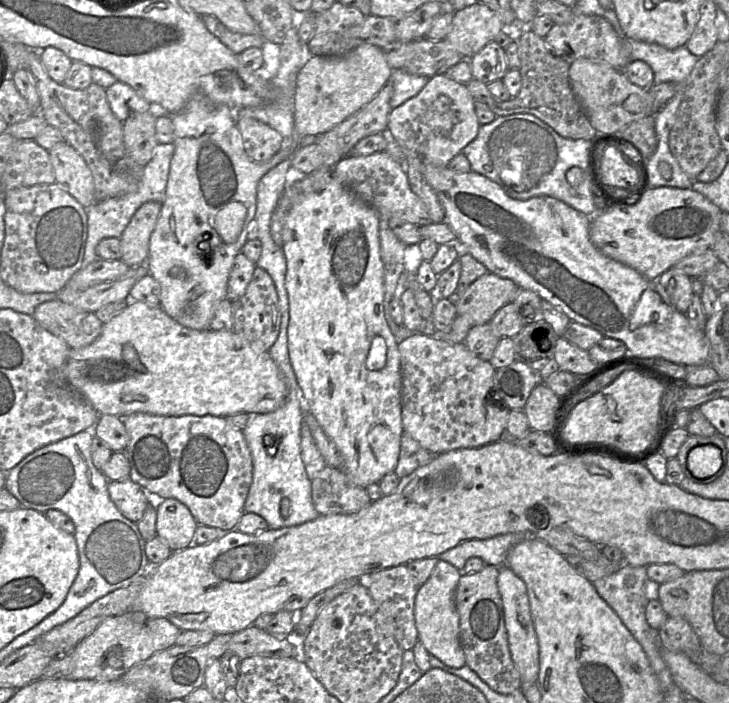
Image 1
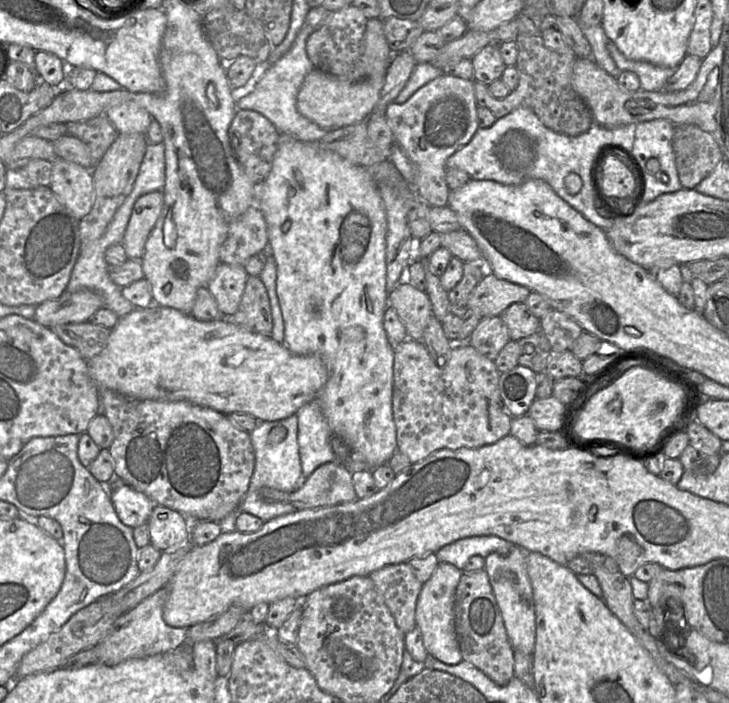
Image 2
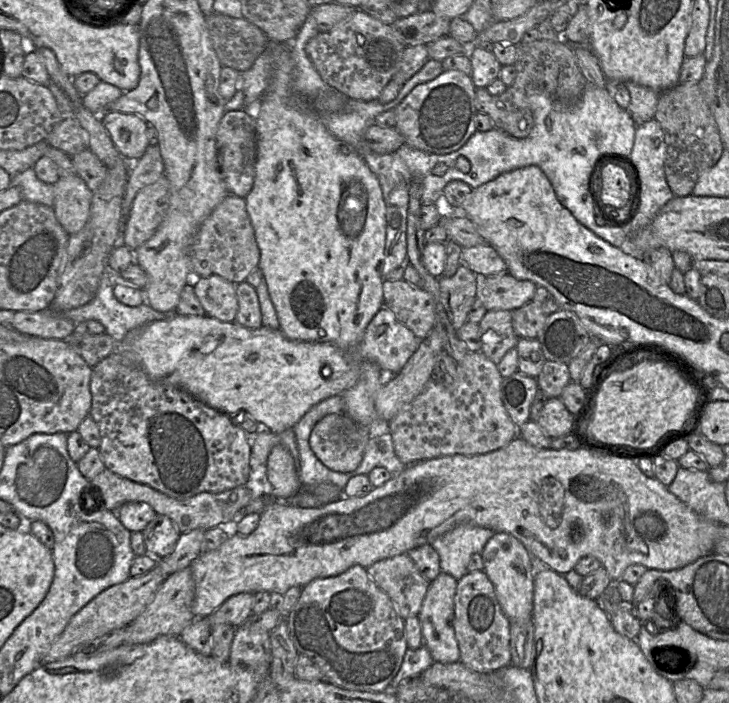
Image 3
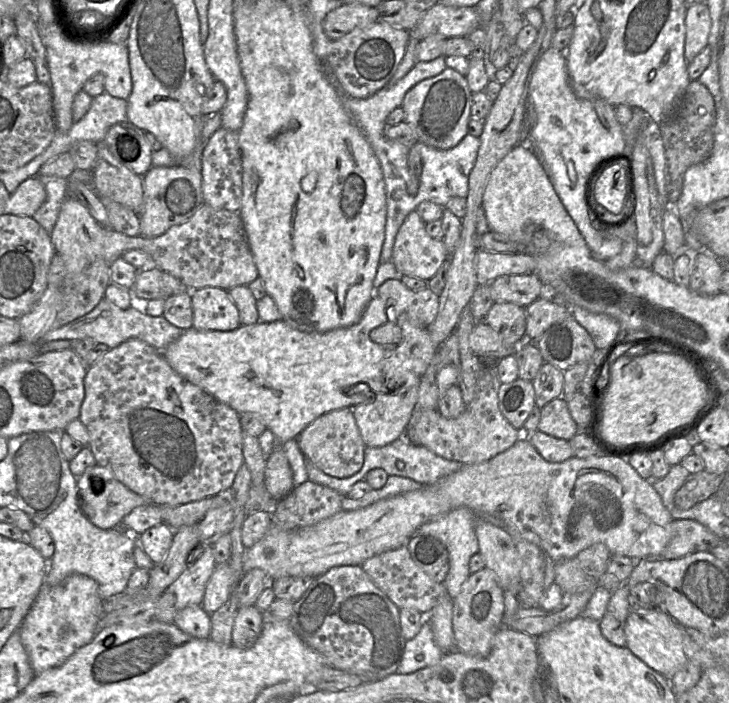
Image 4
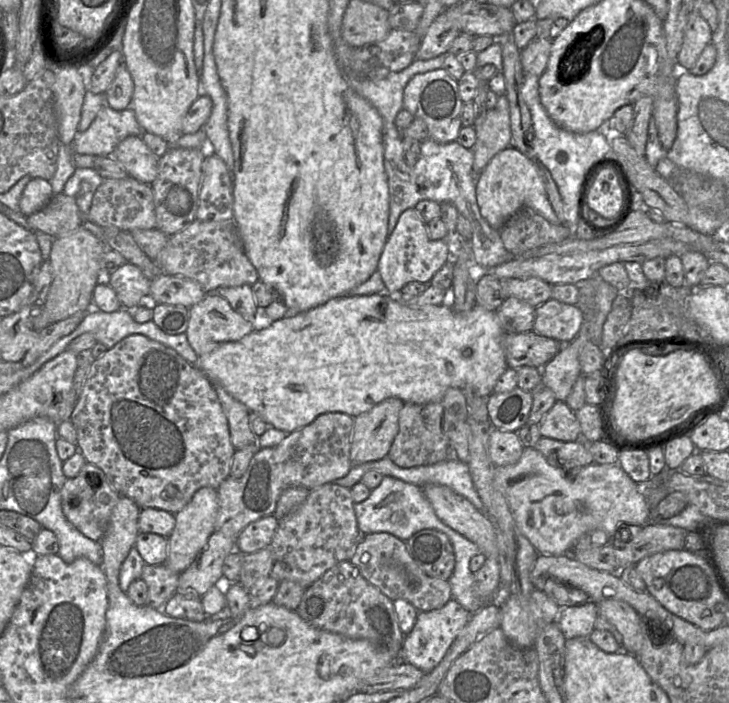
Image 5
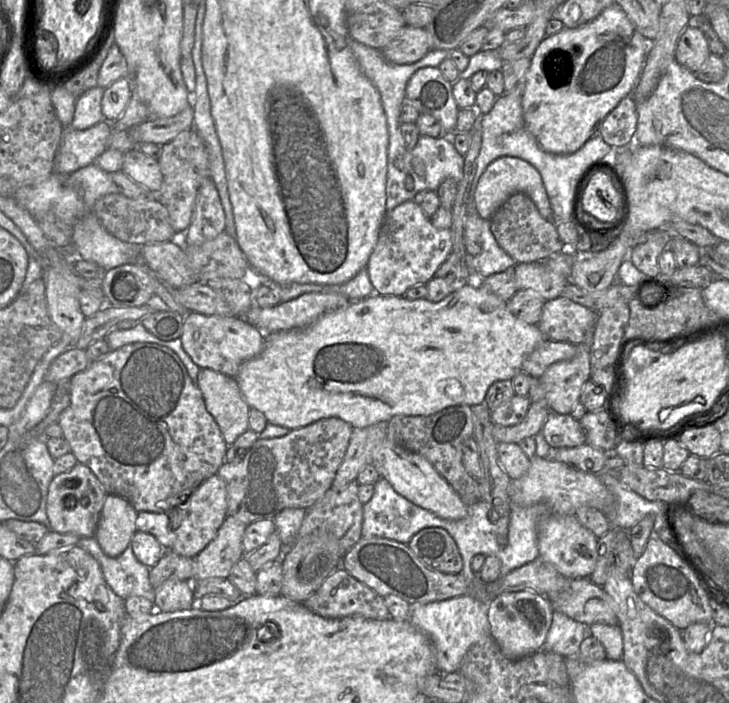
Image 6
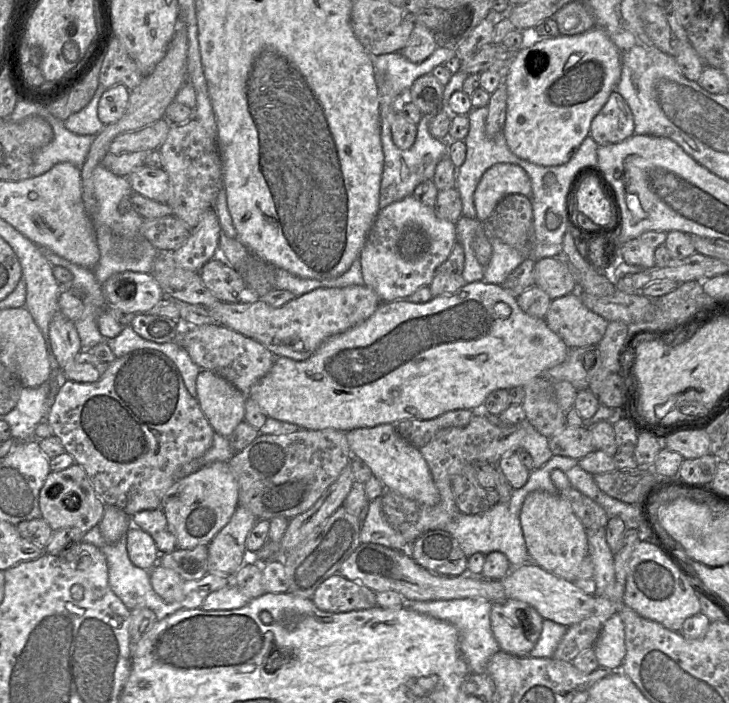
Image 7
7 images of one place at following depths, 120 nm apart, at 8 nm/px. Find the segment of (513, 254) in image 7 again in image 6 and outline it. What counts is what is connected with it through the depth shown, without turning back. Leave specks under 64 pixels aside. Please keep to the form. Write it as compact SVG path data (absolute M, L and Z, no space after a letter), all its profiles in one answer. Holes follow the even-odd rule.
M483 219L481 238L482 250L480 254L474 256L475 279L484 279L516 265L515 259L497 243L491 231L489 220Z

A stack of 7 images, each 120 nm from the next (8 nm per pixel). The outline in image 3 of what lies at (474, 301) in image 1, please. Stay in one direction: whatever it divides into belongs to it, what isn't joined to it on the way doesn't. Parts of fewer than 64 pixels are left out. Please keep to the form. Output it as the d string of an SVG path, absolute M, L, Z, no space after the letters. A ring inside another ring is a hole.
M507 271L481 278L478 297L487 311L516 310L532 301L537 285L529 280L520 280Z

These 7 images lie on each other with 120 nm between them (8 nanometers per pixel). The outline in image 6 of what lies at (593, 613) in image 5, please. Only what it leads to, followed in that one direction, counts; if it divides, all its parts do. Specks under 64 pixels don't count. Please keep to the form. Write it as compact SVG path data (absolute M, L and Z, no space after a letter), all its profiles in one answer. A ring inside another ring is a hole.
M554 611L552 624L542 648L563 657L577 657L580 645L589 633L589 626Z

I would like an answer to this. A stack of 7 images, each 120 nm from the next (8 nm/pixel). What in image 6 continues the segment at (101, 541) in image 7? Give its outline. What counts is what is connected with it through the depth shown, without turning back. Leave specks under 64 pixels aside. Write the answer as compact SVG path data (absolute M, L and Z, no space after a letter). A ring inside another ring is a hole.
M95 536L81 538L79 545L98 561L106 583L119 597L125 600L131 596L140 596L151 602L155 600L149 567L137 560L130 544L117 557L106 555Z

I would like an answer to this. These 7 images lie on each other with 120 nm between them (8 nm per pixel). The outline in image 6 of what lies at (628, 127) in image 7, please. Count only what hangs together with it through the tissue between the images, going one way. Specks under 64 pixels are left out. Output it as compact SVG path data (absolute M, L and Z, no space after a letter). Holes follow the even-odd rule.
M630 95L604 118L597 134L613 149L627 147L634 142L637 121L636 102Z

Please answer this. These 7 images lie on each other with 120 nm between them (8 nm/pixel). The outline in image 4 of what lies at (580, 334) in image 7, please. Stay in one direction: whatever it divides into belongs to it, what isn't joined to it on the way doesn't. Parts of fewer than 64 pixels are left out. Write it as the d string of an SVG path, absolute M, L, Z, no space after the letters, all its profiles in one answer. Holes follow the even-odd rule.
M537 299L526 309L526 341L536 342L553 324L571 316L571 307L565 307L550 300Z

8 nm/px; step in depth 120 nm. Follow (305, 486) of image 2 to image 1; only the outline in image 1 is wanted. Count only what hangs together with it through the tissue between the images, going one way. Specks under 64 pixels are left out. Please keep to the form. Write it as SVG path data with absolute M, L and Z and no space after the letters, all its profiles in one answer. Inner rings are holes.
M328 465L311 480L311 497L320 515L355 514L372 502L365 488L355 485L342 469Z

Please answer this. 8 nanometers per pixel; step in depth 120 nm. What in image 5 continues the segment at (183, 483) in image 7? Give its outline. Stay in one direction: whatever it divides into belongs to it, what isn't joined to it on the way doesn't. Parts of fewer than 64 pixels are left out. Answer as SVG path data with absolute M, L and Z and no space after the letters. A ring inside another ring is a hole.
M202 487L180 511L175 513L175 527L168 537L168 555L164 563L170 570L182 573L203 550L210 535L215 531L218 509L217 489Z

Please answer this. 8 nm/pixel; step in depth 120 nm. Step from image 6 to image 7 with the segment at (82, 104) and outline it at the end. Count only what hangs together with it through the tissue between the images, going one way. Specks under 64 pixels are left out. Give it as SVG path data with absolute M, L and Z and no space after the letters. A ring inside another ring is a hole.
M98 85L98 88L90 102L77 113L72 114L64 122L64 127L77 135L98 135L104 128L104 124L99 120L97 107L102 94L106 88Z

